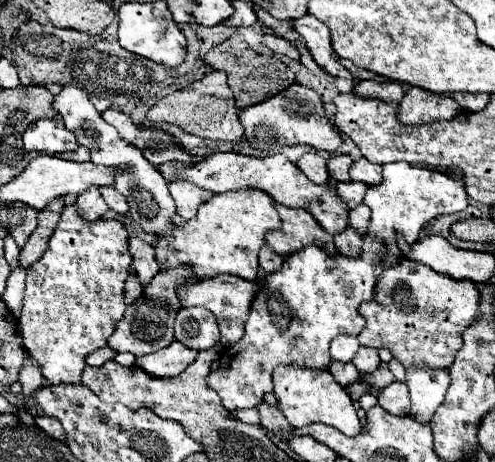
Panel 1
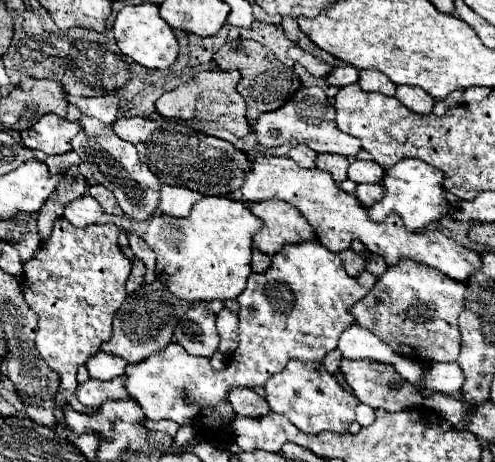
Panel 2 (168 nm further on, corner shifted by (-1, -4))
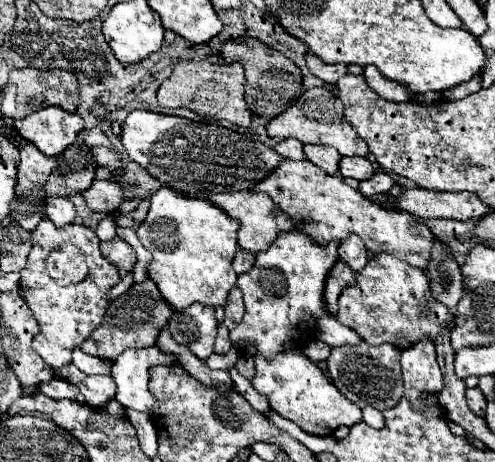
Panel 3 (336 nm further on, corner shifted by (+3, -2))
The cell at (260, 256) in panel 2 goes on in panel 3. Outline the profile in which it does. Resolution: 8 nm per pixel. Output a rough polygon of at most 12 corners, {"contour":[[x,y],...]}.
{"contour":[[238,250],[234,270],[250,272],[256,256],[248,250]]}

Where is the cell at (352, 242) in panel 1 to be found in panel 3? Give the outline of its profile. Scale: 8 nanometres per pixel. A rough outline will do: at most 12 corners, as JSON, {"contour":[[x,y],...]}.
{"contour":[[338,260],[326,282],[326,306],[336,312],[340,292],[356,272]]}

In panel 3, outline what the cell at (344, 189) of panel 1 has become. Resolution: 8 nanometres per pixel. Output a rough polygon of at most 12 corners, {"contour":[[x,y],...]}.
{"contour":[[378,170],[360,182],[362,196],[376,198],[394,186],[394,176]]}

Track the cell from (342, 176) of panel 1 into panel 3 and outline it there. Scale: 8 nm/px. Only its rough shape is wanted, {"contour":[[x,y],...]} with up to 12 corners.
{"contour":[[306,144],[304,154],[328,174],[338,172],[342,156],[334,148]]}

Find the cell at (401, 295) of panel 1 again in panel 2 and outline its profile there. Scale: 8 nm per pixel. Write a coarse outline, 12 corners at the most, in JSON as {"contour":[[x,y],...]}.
{"contour":[[400,260],[350,308],[420,364],[460,354],[462,282]]}

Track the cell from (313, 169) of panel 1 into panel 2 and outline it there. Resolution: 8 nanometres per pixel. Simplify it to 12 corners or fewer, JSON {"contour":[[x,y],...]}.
{"contour":[[304,144],[292,146],[288,152],[302,168],[314,168],[316,152]]}

